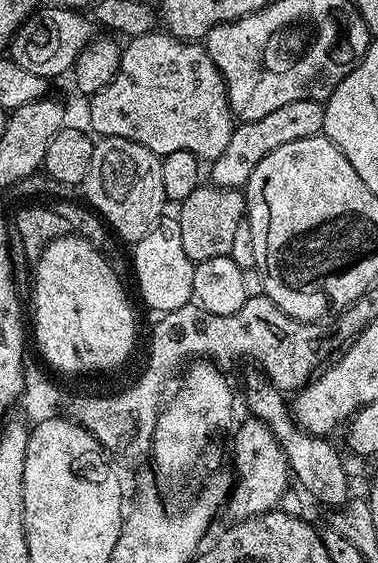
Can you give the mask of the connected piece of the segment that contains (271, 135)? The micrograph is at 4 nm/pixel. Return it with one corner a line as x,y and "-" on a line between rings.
303,99
302,101
290,101
282,105
282,109
274,109
274,113
266,113
258,121
240,123
230,137
230,145
222,153
222,157
211,160
211,182
217,187
243,188
250,181
250,173
258,169
258,161
278,145
290,145
290,141
298,141
302,137
314,137
321,134
324,129
324,103
319,99

